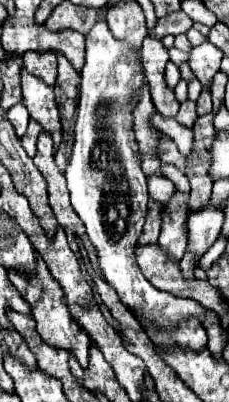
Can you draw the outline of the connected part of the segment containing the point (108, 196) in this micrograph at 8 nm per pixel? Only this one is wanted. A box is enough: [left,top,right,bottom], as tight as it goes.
[66,16,208,332]

